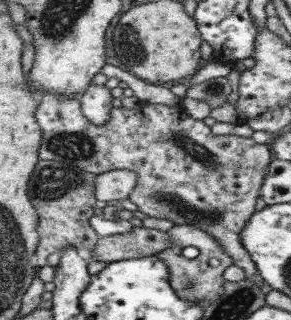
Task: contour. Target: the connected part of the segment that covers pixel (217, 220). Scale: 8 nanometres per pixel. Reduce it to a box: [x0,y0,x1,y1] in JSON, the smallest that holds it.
[37,92,271,280]

